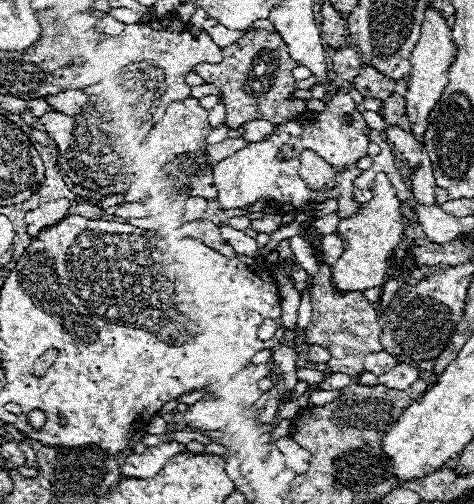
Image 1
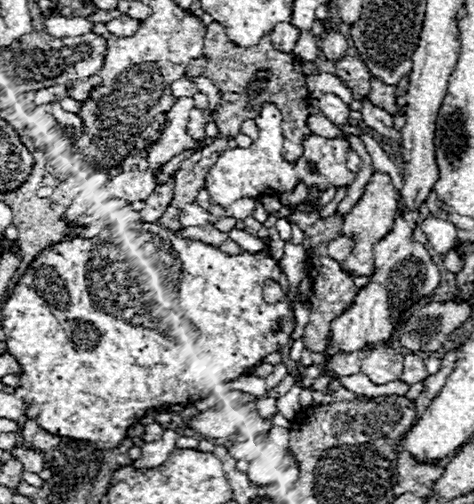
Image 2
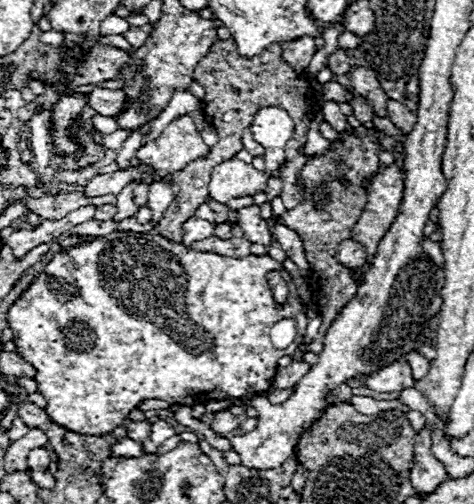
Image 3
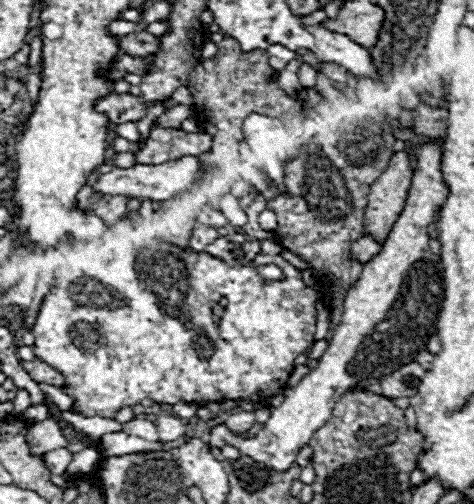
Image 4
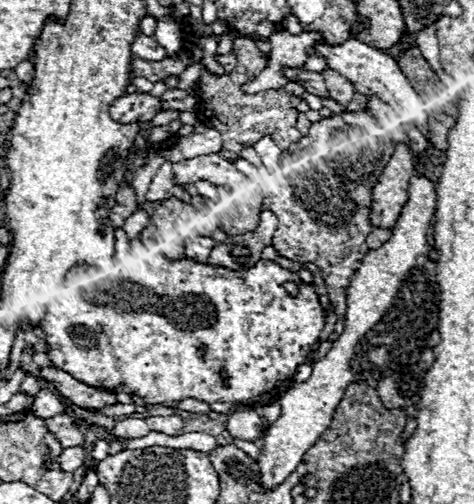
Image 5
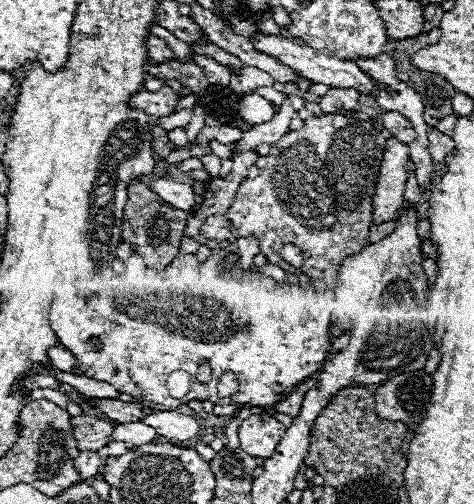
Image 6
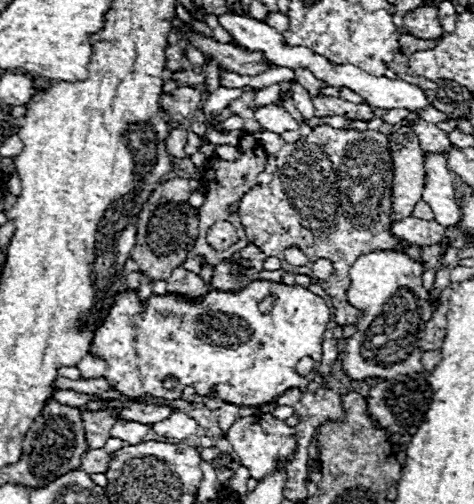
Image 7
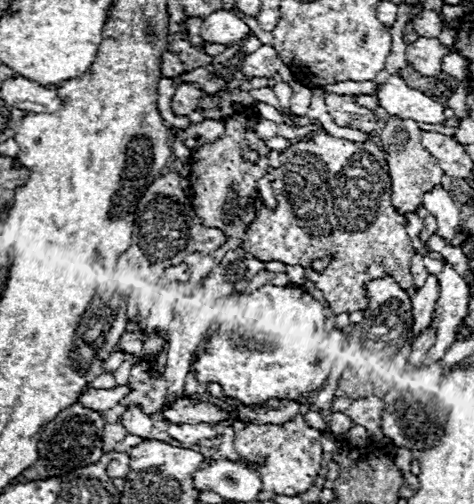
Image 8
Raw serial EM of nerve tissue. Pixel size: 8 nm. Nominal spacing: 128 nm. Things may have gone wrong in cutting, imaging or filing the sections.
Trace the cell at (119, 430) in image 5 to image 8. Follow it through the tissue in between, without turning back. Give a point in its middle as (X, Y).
(136, 422)

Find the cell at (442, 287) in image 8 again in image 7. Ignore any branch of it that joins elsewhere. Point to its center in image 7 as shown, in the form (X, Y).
(431, 359)

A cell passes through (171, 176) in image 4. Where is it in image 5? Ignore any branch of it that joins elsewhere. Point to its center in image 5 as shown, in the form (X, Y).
(322, 193)

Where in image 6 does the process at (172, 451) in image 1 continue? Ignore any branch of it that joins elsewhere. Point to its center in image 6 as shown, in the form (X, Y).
(169, 425)

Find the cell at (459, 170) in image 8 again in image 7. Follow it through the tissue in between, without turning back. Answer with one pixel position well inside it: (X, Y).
(433, 138)

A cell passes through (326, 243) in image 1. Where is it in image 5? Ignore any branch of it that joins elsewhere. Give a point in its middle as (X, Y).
(379, 237)

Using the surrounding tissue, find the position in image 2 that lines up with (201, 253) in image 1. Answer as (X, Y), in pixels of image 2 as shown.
(203, 252)

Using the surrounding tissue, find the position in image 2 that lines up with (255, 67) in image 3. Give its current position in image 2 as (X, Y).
(251, 62)

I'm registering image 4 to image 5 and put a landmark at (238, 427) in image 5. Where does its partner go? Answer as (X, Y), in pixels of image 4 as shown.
(239, 427)

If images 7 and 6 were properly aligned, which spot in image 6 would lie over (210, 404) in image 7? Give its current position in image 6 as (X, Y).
(218, 405)

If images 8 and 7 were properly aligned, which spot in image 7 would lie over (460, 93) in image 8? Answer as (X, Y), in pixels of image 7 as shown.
(468, 96)

